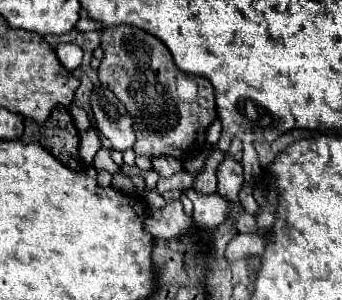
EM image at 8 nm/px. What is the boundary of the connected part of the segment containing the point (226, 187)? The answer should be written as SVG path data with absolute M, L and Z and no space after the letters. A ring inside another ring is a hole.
M225 158L217 168L217 180L221 188L221 196L239 204L238 194L243 184L243 166L233 158Z

